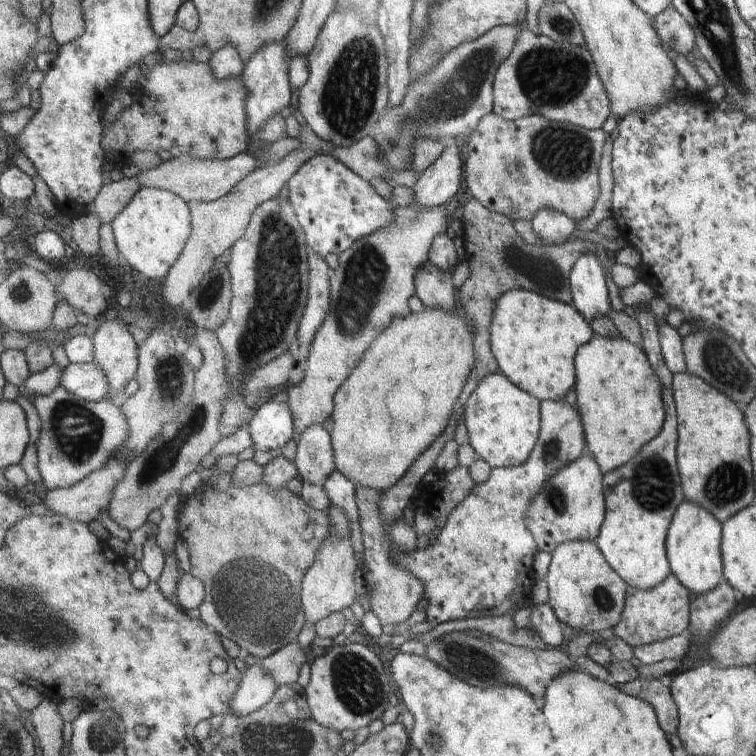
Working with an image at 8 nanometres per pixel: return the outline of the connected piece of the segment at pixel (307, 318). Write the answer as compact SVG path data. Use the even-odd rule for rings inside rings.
M311 247L309 251L310 264L310 300L302 320L299 333L299 344L309 345L315 340L317 331L324 325L331 310L331 280L333 271L326 258L317 254Z

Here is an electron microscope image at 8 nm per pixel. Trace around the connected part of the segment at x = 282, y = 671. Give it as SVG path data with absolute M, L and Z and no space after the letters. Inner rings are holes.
M297 641L287 645L273 656L263 660L263 668L267 674L280 686L292 685L300 680L300 670L306 664L306 650Z

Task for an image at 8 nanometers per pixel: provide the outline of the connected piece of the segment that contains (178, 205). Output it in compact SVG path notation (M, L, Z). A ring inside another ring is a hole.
M144 187L112 224L123 262L136 274L152 280L164 280L179 262L190 241L193 225L188 203L178 194Z

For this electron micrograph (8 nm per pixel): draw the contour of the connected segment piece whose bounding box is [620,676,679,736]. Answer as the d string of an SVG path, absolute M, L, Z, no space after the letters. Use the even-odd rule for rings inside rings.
M645 677L620 685L625 694L639 697L651 704L656 712L662 731L669 736L676 733L679 723L679 713L674 703L670 686L664 686L659 679L647 680Z

